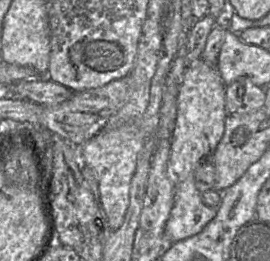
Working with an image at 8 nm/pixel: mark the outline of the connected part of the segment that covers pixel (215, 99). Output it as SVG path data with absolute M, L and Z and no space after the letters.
M201 57L191 63L184 73L168 158L168 172L174 183L174 204L165 226L165 234L172 243L200 233L217 214L216 207L204 204L194 174L200 162L211 157L224 134L227 115L225 89L217 64L209 64Z

